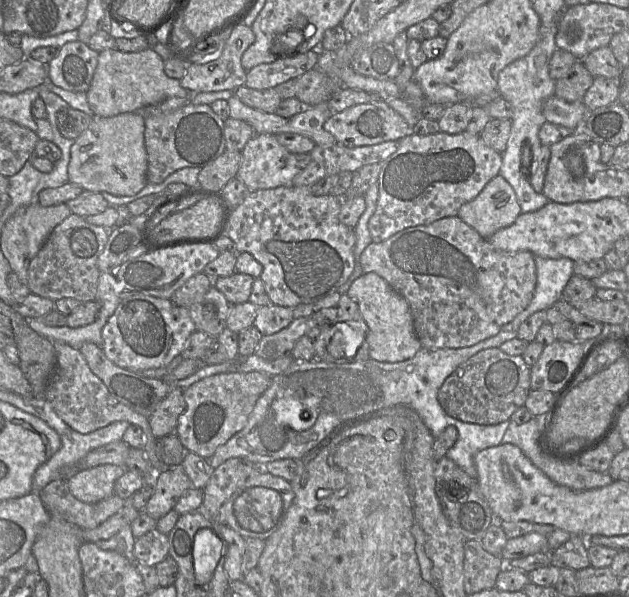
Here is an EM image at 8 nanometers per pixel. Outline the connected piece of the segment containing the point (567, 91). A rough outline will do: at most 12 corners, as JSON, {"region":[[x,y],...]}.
{"region":[[582,61],[555,80],[555,96],[581,102],[593,80]]}

